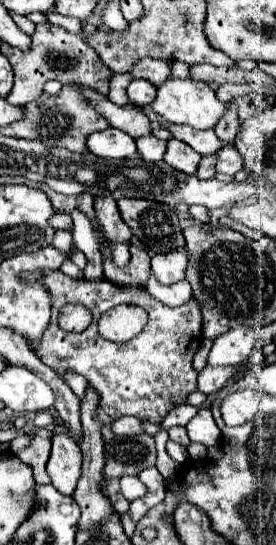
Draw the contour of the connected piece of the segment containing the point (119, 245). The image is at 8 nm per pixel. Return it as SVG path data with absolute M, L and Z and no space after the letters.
M94 197L94 209L104 235L112 241L114 263L118 267L124 267L126 261L130 261L130 253L128 253L128 245L132 237L130 227L122 221L116 201L112 197Z

